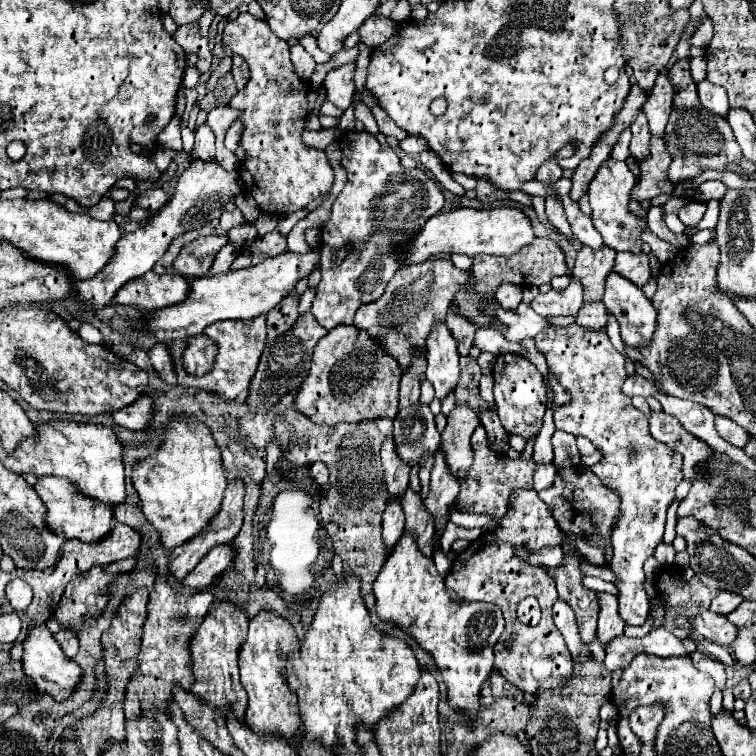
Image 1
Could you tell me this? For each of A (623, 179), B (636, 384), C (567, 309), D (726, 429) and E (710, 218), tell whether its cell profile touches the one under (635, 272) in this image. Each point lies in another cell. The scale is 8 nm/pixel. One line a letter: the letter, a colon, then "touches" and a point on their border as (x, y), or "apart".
A: touches (631, 251)
B: apart
C: apart
D: apart
E: apart

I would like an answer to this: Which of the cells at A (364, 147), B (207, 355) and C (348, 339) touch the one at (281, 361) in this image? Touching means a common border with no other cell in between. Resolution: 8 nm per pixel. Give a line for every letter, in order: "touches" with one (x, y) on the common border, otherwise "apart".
A: touches (316, 320)
B: apart
C: touches (311, 358)

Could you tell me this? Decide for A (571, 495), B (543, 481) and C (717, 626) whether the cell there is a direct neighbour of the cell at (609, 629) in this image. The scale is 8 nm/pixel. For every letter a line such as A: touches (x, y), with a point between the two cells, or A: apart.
A: apart
B: apart
C: apart

